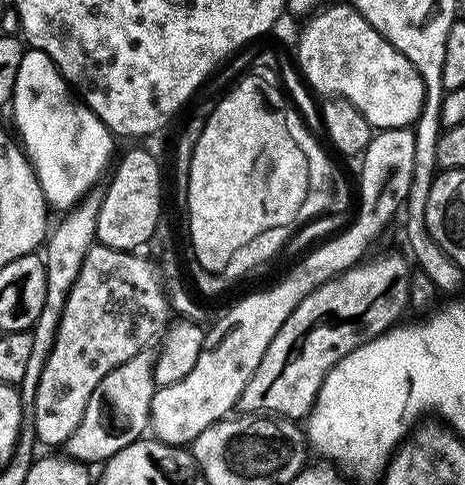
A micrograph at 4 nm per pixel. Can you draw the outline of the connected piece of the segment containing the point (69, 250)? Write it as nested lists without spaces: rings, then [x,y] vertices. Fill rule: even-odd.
[[[93,188],[71,207],[61,218],[62,222],[49,233],[45,241],[42,257],[46,274],[46,298],[42,312],[31,329],[33,349],[30,352],[29,363],[26,364],[26,373],[18,384],[20,398],[26,408],[31,407],[34,396],[37,394],[38,379],[42,368],[52,351],[53,341],[56,339],[57,325],[60,322],[62,308],[65,306],[65,298],[74,280],[81,270],[82,260],[86,252],[96,242],[96,229],[98,228],[98,212],[102,208],[104,190]]]

